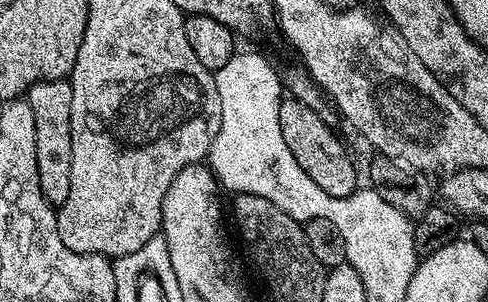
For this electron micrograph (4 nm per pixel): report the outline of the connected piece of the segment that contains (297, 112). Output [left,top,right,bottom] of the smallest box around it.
[279,98,359,198]

